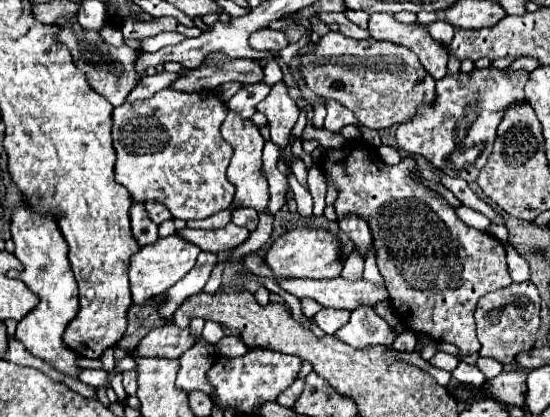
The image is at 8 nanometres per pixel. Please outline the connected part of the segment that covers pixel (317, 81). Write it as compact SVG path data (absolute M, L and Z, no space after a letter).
M328 32L320 38L316 52L300 58L298 70L316 96L338 100L354 112L362 126L372 130L384 130L404 122L420 102L430 102L436 94L434 78L426 72L416 54L386 40L354 40L340 32Z

